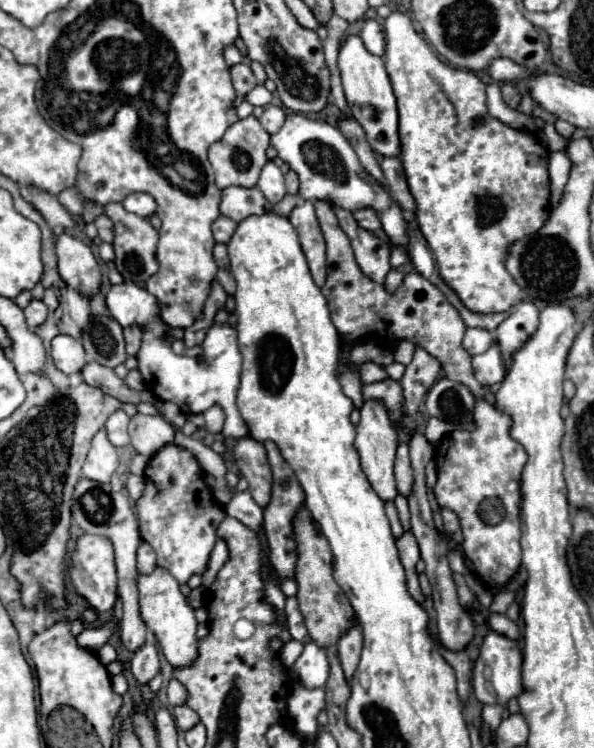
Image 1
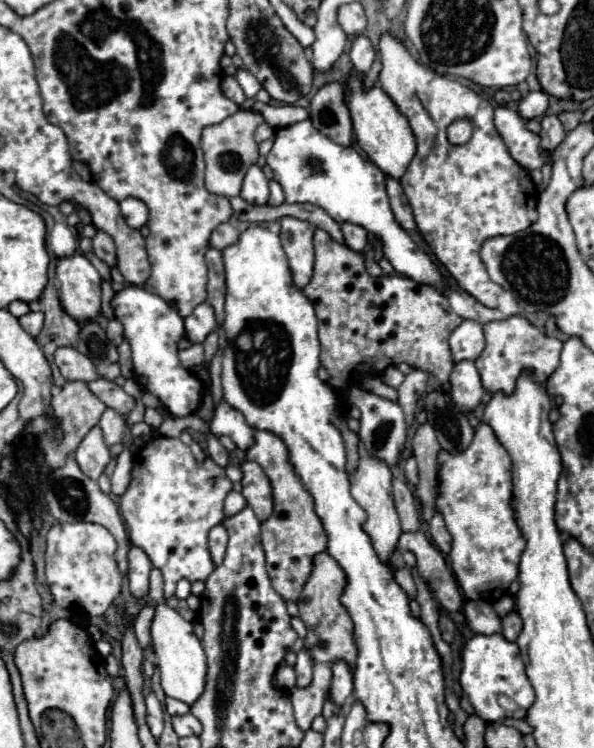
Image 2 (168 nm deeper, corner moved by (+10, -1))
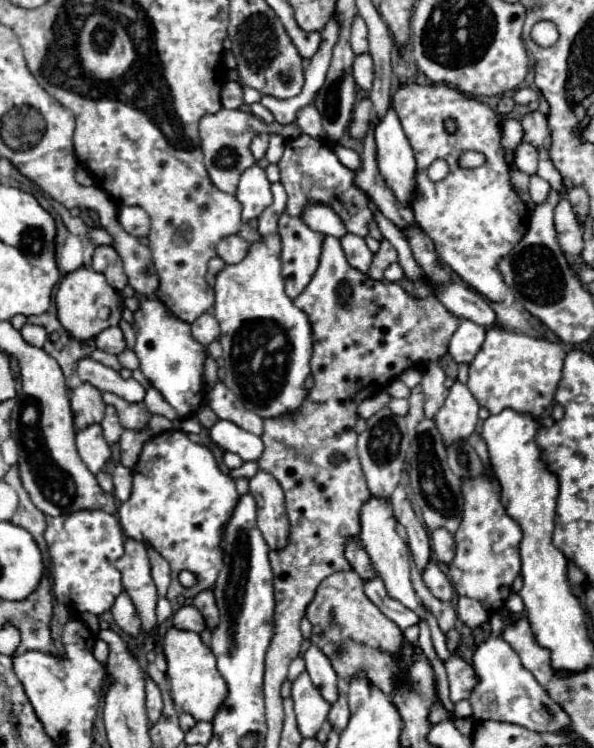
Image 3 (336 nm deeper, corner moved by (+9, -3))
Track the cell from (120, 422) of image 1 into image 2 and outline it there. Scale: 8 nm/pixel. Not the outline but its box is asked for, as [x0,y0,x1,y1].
[100,409,126,445]

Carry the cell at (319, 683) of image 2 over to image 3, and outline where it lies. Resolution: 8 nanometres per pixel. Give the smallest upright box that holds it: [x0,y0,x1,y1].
[303,645,339,703]

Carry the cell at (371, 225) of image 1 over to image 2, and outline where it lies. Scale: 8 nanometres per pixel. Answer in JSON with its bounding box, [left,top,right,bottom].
[342,223,366,253]

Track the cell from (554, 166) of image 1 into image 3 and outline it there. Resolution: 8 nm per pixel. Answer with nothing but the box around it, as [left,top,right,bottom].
[529,175,551,205]

